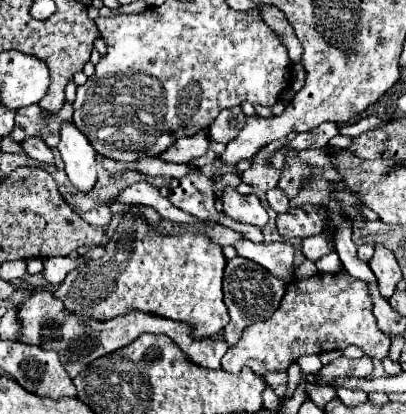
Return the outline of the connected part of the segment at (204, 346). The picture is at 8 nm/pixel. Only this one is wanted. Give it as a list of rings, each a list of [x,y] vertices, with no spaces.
[[[40,290],[36,294],[32,294],[20,308],[18,308],[18,322],[22,326],[20,336],[16,338],[22,344],[32,344],[32,346],[40,346],[44,350],[56,350],[58,358],[62,362],[62,366],[66,368],[66,372],[74,378],[80,374],[80,370],[84,370],[92,360],[106,356],[122,346],[132,344],[140,334],[166,334],[170,336],[180,350],[184,352],[184,356],[188,356],[188,360],[192,360],[192,364],[202,366],[202,368],[210,368],[210,370],[218,370],[222,356],[228,350],[228,344],[224,340],[218,338],[210,338],[210,340],[192,340],[192,330],[188,324],[184,322],[172,322],[168,318],[160,318],[160,316],[152,316],[152,314],[144,314],[144,312],[132,312],[130,316],[118,316],[114,320],[108,322],[96,322],[96,320],[82,320],[72,312],[66,312],[62,308],[62,302],[58,298],[54,298],[52,292],[48,290]]]

